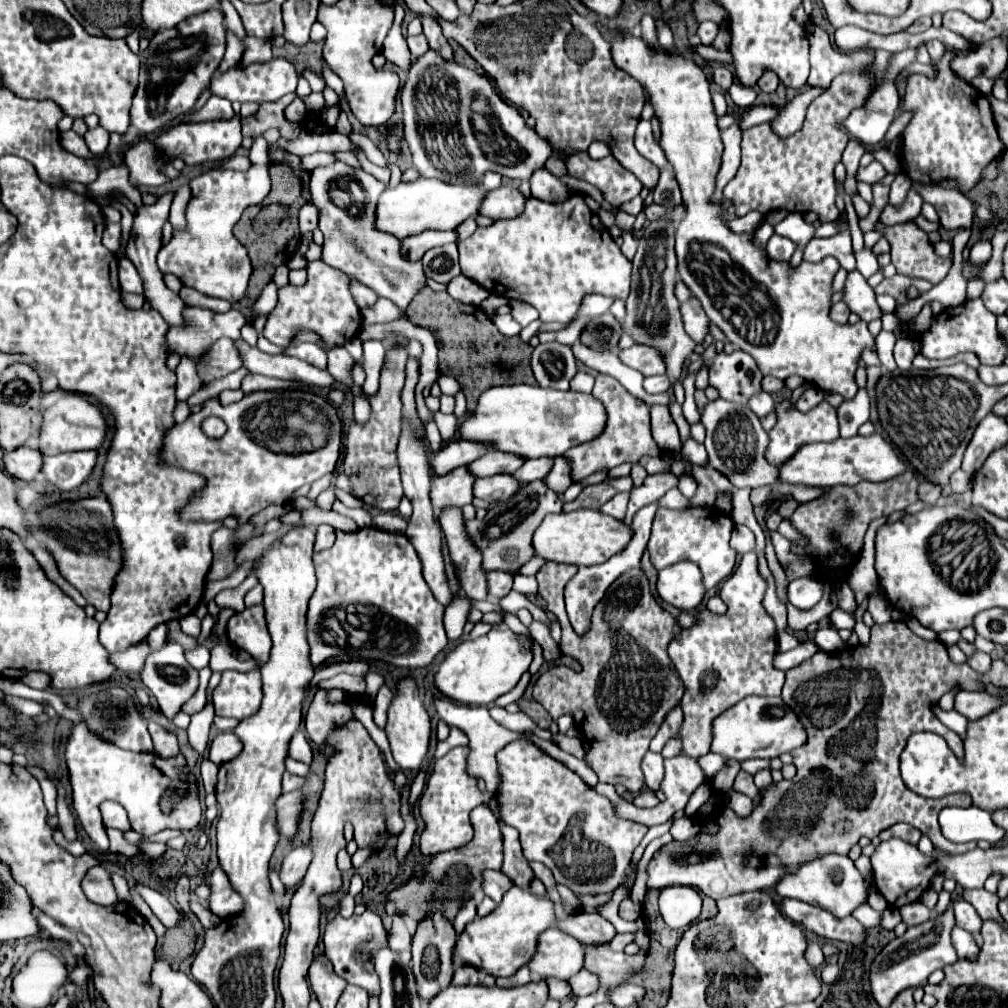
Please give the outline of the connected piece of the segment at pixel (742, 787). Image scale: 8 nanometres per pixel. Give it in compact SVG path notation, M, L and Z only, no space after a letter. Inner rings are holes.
M738 772L738 776L736 776L736 780L734 780L734 790L738 790L738 792L742 792L742 794L746 794L746 796L750 796L750 798L754 798L756 794L758 794L758 788L756 788L756 784L754 784L754 780L752 780L752 774L748 774L748 772Z

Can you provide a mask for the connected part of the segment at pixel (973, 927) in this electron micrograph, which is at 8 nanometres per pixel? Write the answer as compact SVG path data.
M956 898L952 900L952 910L954 910L954 918L956 918L956 924L968 932L974 932L974 938L978 940L978 944L982 944L982 936L980 936L980 928L982 928L982 920L980 916L976 914L976 910L962 898Z

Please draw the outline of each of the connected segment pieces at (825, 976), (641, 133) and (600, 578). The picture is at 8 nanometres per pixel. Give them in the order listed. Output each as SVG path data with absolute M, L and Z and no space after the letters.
M826 964L822 968L822 974L820 974L824 984L834 984L838 980L838 976L840 976L840 968L836 964Z
M640 120L640 124L638 124L638 130L636 130L636 148L638 148L638 152L644 158L654 162L660 170L670 166L670 162L666 160L660 144L654 138L654 132L652 132L652 126L650 126L648 120Z
M648 504L644 508L640 508L636 514L634 514L634 520L632 520L632 538L630 542L626 544L626 548L618 554L614 554L612 558L608 558L604 564L596 564L596 566L586 566L586 568L578 568L578 572L570 578L570 582L566 584L566 590L564 590L564 596L566 596L566 610L568 610L568 618L574 626L574 630L578 634L584 634L586 628L590 626L590 616L592 616L592 610L594 606L598 604L598 600L602 600L606 588L618 578L622 576L626 570L630 568L636 568L640 564L640 558L642 558L642 552L648 544L648 538L650 538L650 526L652 526L652 520L654 520L654 514L658 510L658 504Z

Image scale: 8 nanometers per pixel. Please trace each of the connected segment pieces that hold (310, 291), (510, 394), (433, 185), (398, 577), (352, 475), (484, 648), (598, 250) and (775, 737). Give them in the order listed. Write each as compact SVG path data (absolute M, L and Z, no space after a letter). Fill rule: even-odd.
M322 260L310 262L306 270L308 270L308 280L304 286L288 284L278 290L278 304L266 320L264 338L268 338L272 344L288 346L298 330L312 330L320 334L320 338L326 342L328 348L344 346L348 340L354 338L354 334L360 328L360 316L358 316L360 310L348 290L350 278L344 272L324 264Z
M498 386L486 390L476 410L460 424L460 438L490 444L494 450L516 454L524 460L540 456L558 456L574 444L594 438L606 424L604 406L588 394L554 392L538 386Z
M416 178L412 182L400 182L398 186L386 186L380 194L376 206L376 220L374 228L396 238L406 238L424 230L452 230L462 220L478 214L480 202L486 192L480 186L450 186L440 180Z
M360 528L358 532L336 532L332 548L313 555L317 573L316 592L310 598L306 624L310 644L310 664L322 666L332 658L354 660L380 660L396 668L424 668L438 652L448 644L446 630L442 626L444 606L434 600L426 580L422 580L422 564L414 546L406 536L390 536L378 528ZM340 604L374 604L390 616L388 642L370 642L370 648L340 648L320 640L318 626L326 608Z
M394 344L396 348L386 350L384 366L380 374L380 386L378 392L364 398L370 402L370 418L366 424L360 424L352 418L350 426L346 428L346 450L344 450L344 474L350 480L352 496L362 500L364 506L376 508L380 512L396 512L398 504L404 496L402 484L400 484L400 472L396 464L396 444L400 436L400 390L404 386L405 366L408 360L408 350L404 344Z
M506 626L492 628L486 636L460 642L446 654L434 676L434 686L446 698L466 706L490 706L496 698L510 692L532 662L530 638L518 636Z
M574 194L568 200L556 204L530 198L526 200L526 206L520 216L496 220L488 228L478 228L474 236L470 236L470 240L458 242L458 252L464 276L470 276L474 282L482 284L482 288L496 296L532 304L540 312L542 322L570 324L576 318L584 296L602 294L626 300L630 290L630 260L620 252L606 226L594 212L590 212L584 202L584 196L580 194Z
M746 696L744 700L740 700L738 704L734 704L732 708L728 708L726 712L722 712L720 716L714 718L712 722L712 746L710 752L716 752L724 758L730 760L748 760L748 758L776 758L784 752L790 752L798 746L802 746L806 742L806 732L804 728L798 724L798 718L794 716L794 712L790 708L786 708L786 704L782 704L782 698L762 698L762 696Z

